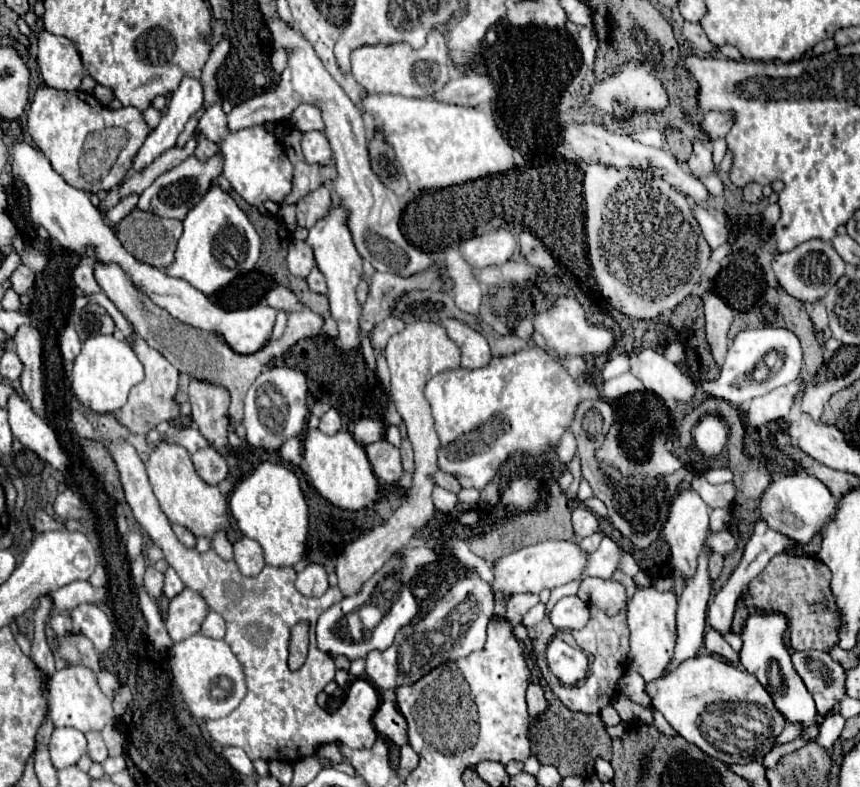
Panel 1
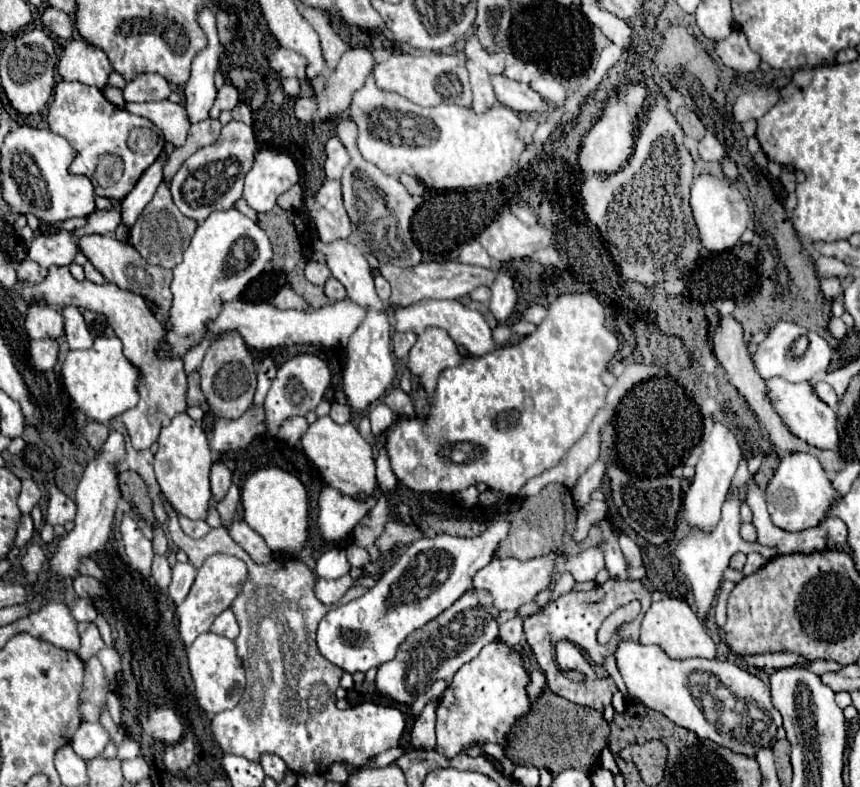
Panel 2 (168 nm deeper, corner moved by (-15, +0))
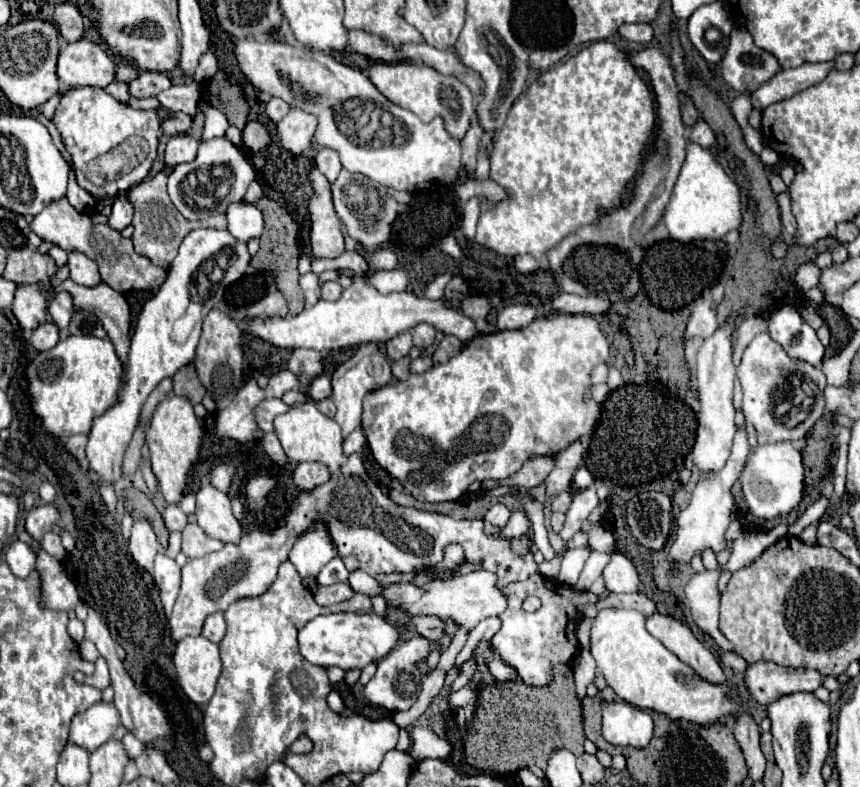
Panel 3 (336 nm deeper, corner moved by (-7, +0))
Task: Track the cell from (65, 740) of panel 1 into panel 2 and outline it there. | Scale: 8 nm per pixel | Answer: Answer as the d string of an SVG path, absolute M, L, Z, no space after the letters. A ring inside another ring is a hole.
M84 721L84 723L78 727L78 731L74 733L70 745L72 745L72 749L74 749L82 759L90 761L90 759L102 755L102 751L104 751L104 747L108 745L108 741L110 741L110 735L108 735L108 731L106 731L98 721L94 721L94 723Z

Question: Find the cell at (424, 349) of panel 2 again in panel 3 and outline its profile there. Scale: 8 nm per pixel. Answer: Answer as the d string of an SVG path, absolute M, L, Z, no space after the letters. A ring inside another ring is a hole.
M420 323L412 329L412 337L414 337L414 347L418 349L426 349L434 343L434 337L436 337L436 331L432 325L428 323Z

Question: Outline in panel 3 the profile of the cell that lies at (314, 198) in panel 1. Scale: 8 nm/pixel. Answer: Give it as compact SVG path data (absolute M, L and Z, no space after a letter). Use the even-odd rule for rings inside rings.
M318 169L310 171L310 179L314 187L314 195L308 201L312 253L316 257L338 257L344 253L344 235L332 205L330 183Z

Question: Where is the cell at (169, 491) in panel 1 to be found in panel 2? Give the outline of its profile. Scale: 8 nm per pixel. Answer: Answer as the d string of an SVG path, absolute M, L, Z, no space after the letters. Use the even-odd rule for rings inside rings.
M178 413L172 417L170 425L162 427L158 435L158 451L156 451L156 479L164 497L172 503L172 507L190 517L190 519L204 519L206 511L212 501L210 493L210 467L212 467L212 453L208 447L208 439L200 423L196 423L188 413Z

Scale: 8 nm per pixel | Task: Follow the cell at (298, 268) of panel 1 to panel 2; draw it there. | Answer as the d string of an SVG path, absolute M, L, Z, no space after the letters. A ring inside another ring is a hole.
M308 261L306 263L306 279L312 281L314 285L324 285L330 277L330 269L326 265L320 265L320 263L314 263L314 261Z

